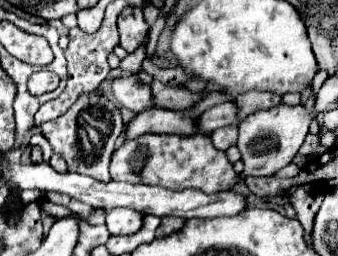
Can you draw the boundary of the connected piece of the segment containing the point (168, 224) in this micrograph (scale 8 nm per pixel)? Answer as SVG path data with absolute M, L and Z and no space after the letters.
M163 217L161 225L159 225L159 229L157 229L157 237L171 235L171 233L179 231L183 225L185 225L185 221L183 221L183 219L179 219L179 217Z

